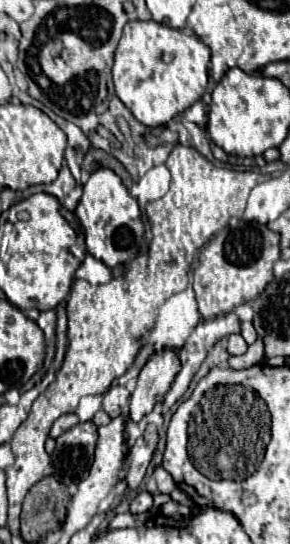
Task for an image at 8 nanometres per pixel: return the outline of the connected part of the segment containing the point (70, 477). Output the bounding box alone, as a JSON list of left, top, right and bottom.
[52,422,98,484]

